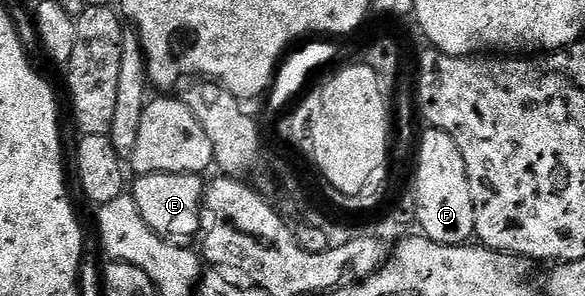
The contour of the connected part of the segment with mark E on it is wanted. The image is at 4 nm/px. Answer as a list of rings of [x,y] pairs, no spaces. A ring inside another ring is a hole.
[[[147,172],[136,177],[131,197],[143,222],[155,230],[155,234],[174,242],[189,242],[201,229],[201,203],[206,181],[197,174],[163,174]]]

